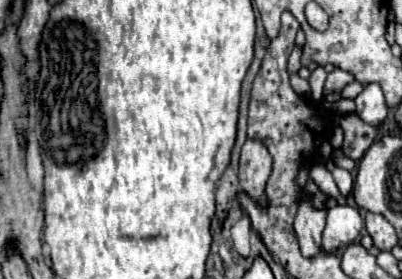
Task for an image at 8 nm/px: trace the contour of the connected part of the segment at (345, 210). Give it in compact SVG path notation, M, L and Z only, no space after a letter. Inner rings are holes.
M336 205L328 209L326 227L322 233L324 251L340 251L350 245L362 231L364 223L358 209L350 205Z

